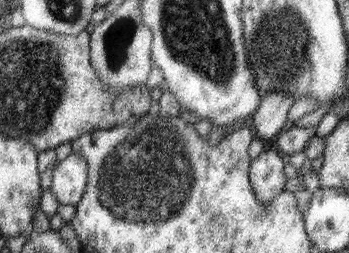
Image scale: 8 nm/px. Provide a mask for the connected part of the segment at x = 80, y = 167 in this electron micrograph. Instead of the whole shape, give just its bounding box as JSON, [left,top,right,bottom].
[50,154,89,205]

